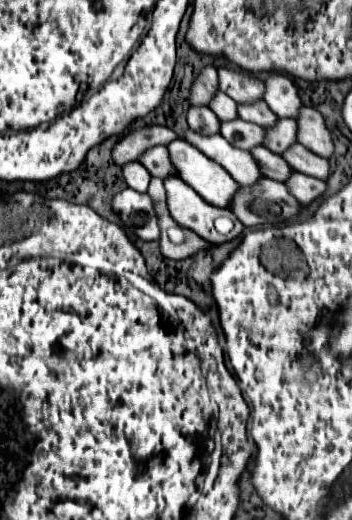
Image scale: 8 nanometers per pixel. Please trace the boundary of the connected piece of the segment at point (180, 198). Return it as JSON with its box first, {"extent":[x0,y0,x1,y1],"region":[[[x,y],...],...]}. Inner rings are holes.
{"extent":[163,175,245,245],"region":[[[177,175],[165,177],[163,183],[165,183],[165,191],[167,191],[167,209],[181,227],[195,231],[197,235],[201,235],[205,241],[209,241],[213,245],[231,241],[243,233],[245,227],[239,223],[239,219],[229,209],[209,205],[189,185],[185,185],[185,181],[181,181]],[[219,215],[227,215],[229,219],[233,219],[235,227],[229,235],[217,233],[213,221]]]}

